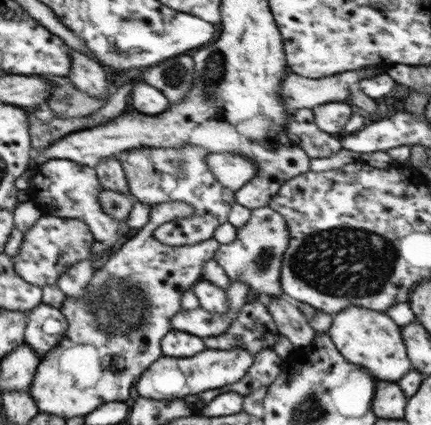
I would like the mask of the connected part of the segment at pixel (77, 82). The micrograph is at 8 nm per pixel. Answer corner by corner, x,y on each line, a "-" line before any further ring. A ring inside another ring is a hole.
72,48
68,49
72,56
72,67
67,77
73,87
89,97
105,97
105,93
110,89
107,88
107,82
110,80
105,80
105,74
101,70
103,66

